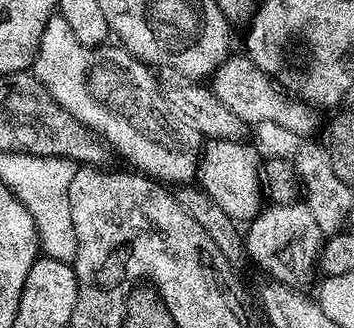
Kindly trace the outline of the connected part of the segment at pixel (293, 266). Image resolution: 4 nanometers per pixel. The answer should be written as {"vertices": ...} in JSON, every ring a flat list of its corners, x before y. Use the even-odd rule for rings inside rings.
{"vertices":[[301,201,286,203,283,206,267,205,258,211,258,215,249,222,244,230,244,250,260,269,275,282,283,282,289,286,298,286,309,276,315,273,318,255,324,245,324,235,320,224,312,217,312,212]]}

